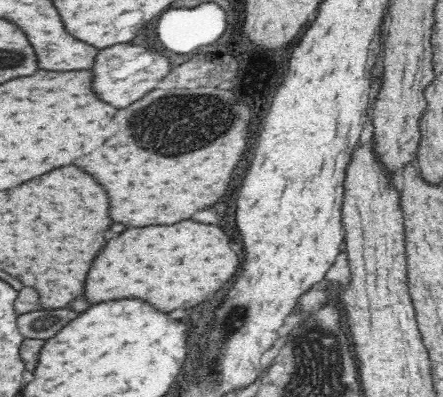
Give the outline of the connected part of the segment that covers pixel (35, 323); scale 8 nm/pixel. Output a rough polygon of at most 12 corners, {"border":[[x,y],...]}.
{"border":[[29,311],[17,317],[23,337],[49,339],[77,313]]}

